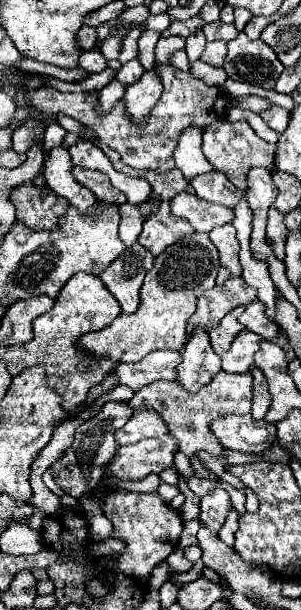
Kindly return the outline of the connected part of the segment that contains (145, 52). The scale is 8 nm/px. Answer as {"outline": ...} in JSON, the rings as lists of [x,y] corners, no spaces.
{"outline":[[[145,30],[139,38],[139,60],[145,66],[145,70],[149,70],[155,64],[153,52],[155,52],[155,44],[159,38],[161,38],[161,34],[155,30]]]}

